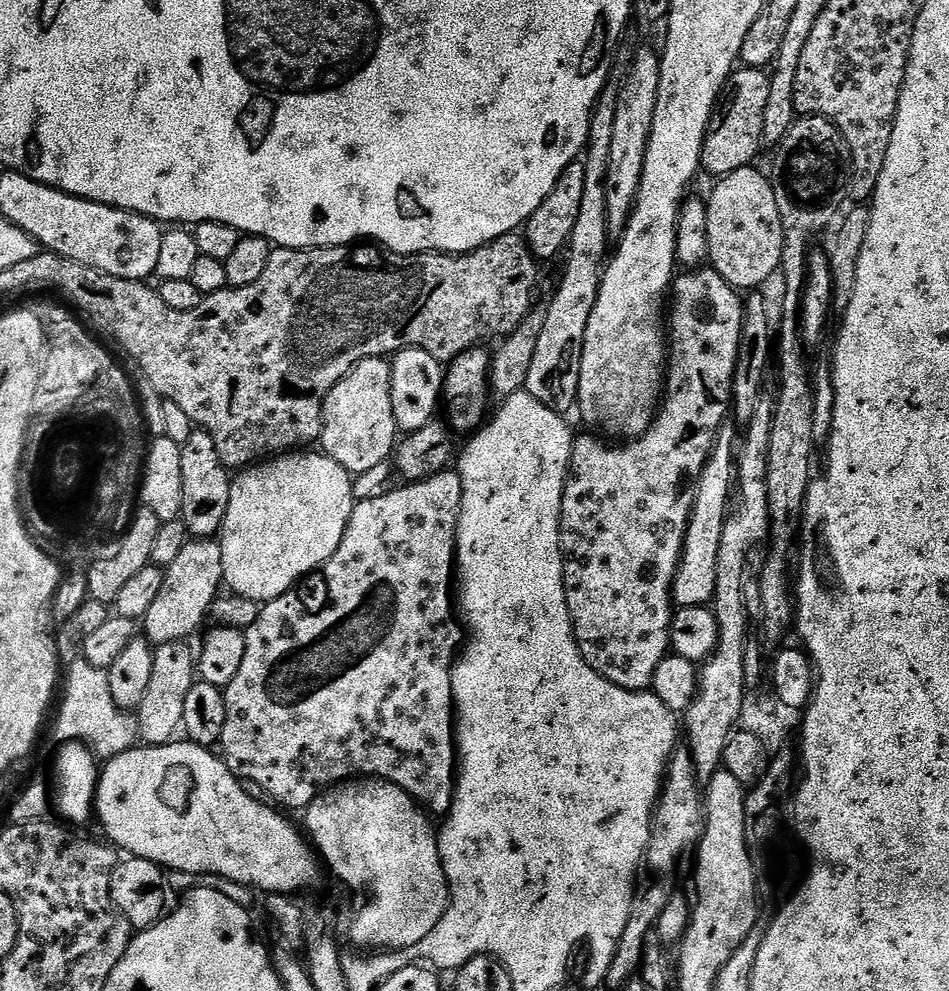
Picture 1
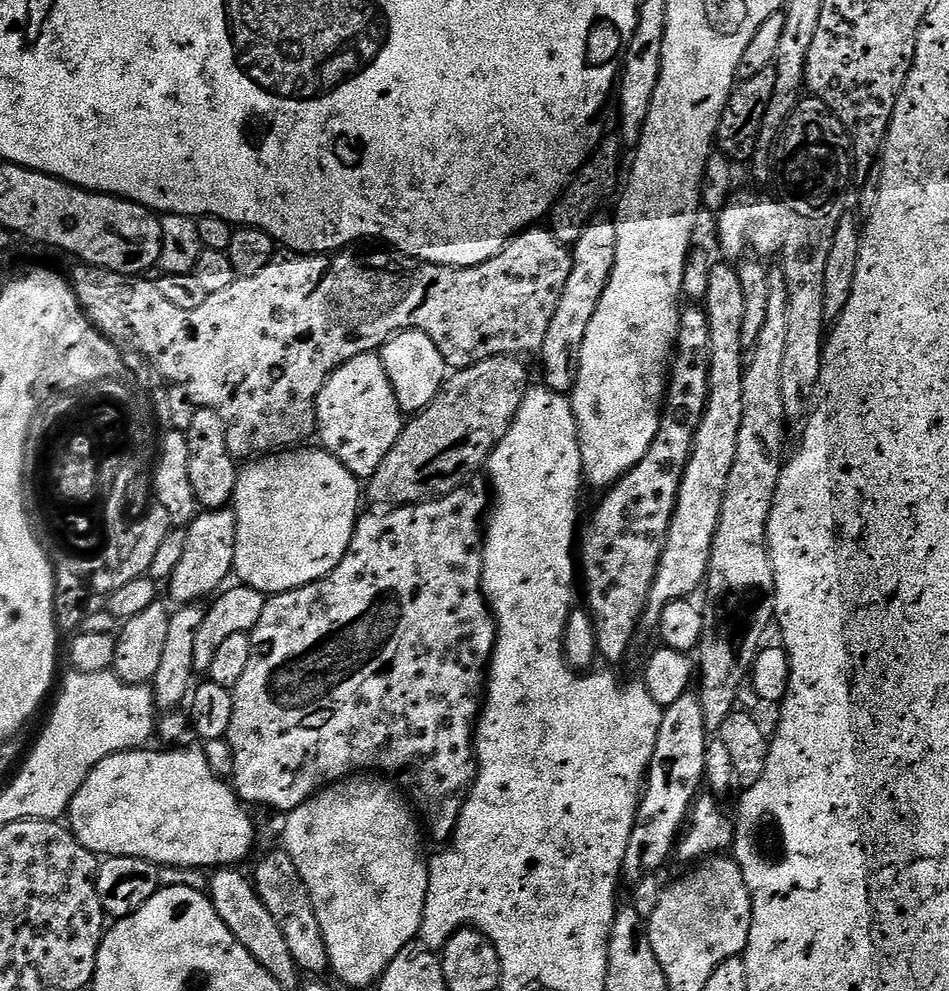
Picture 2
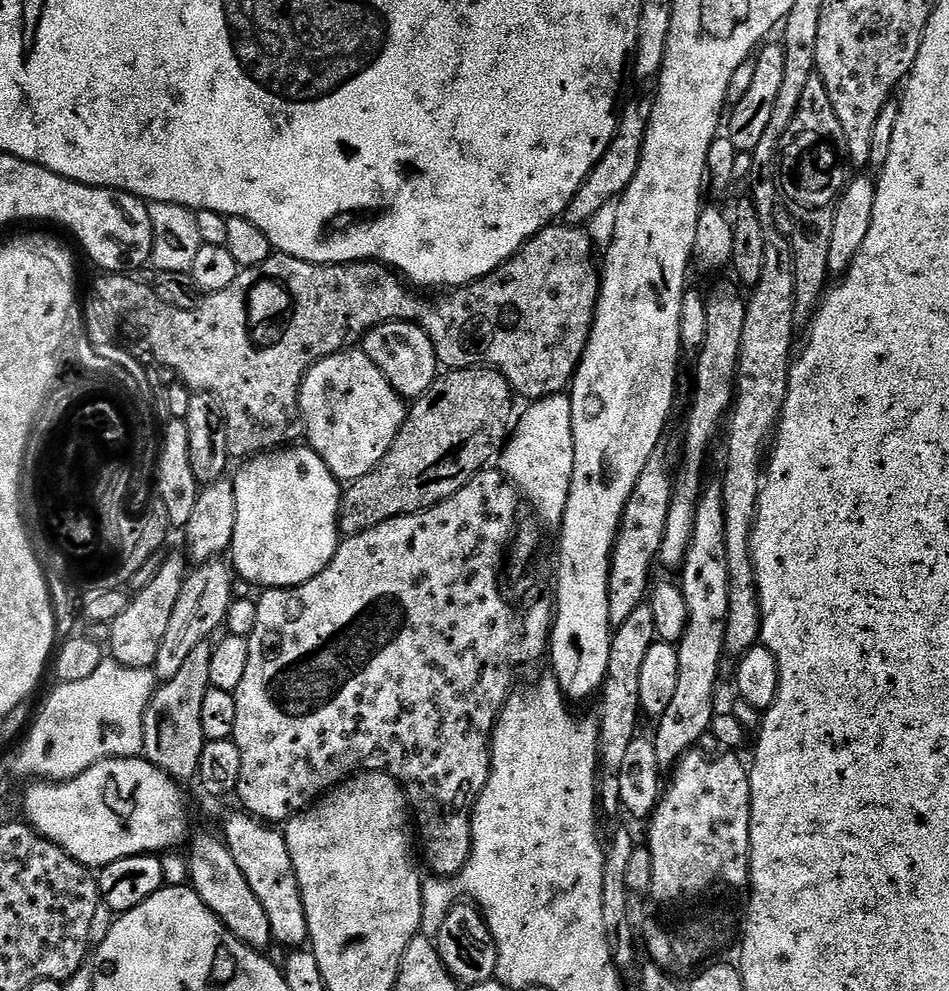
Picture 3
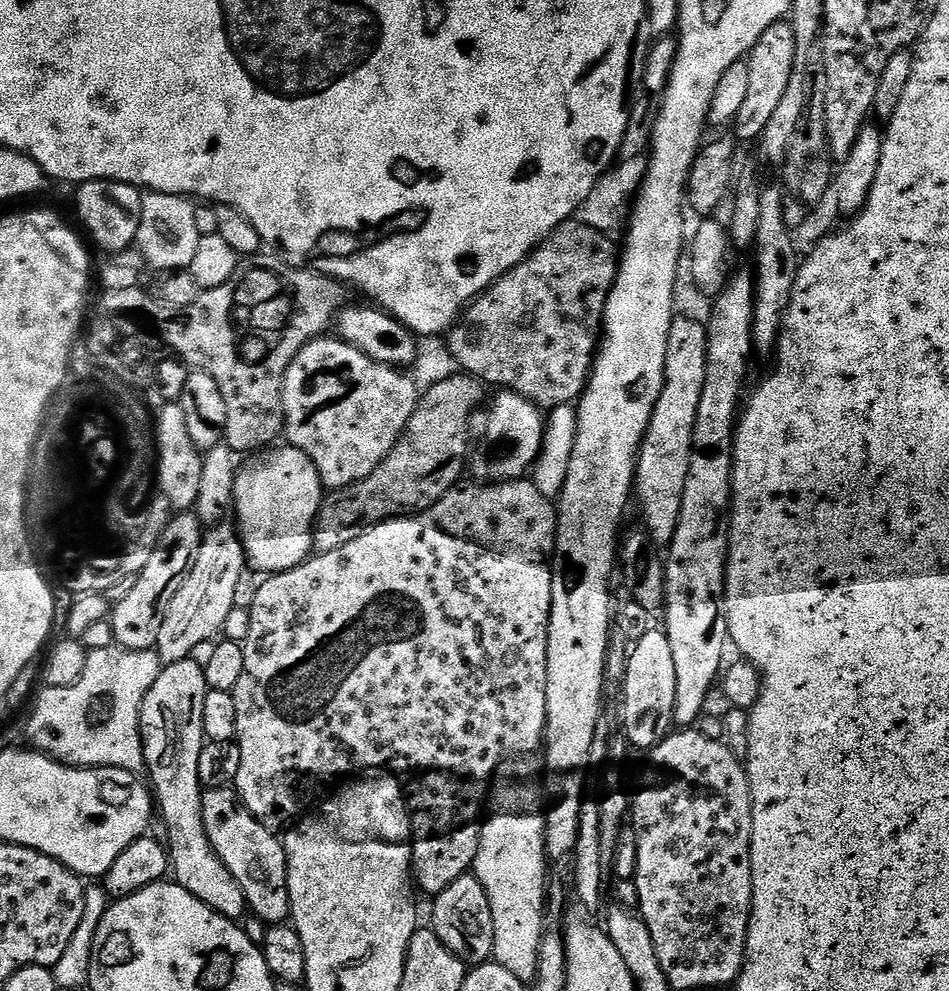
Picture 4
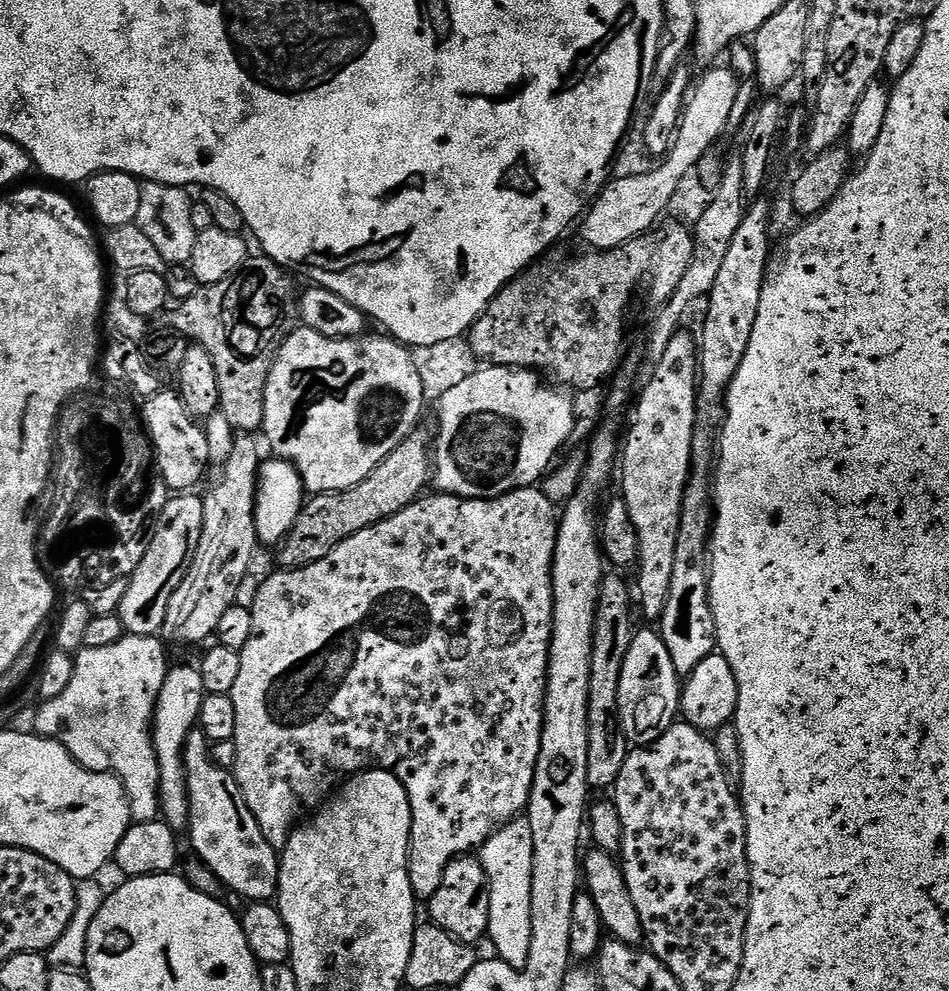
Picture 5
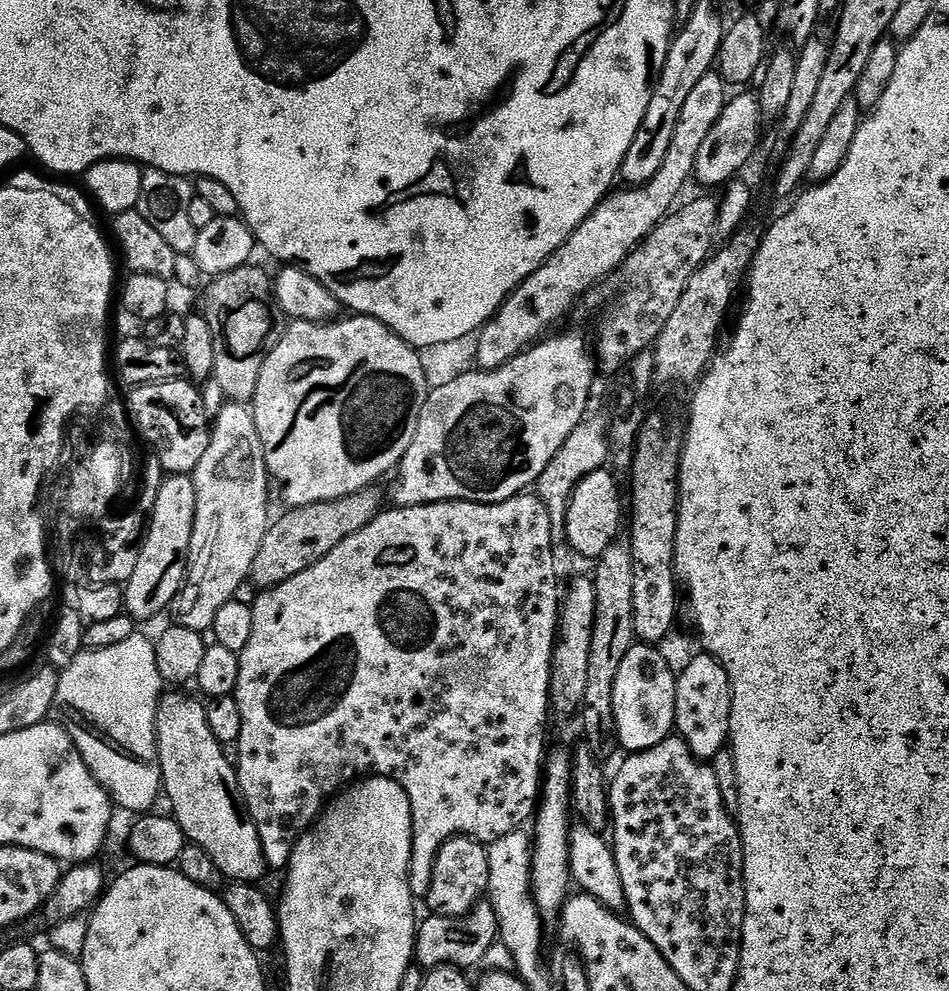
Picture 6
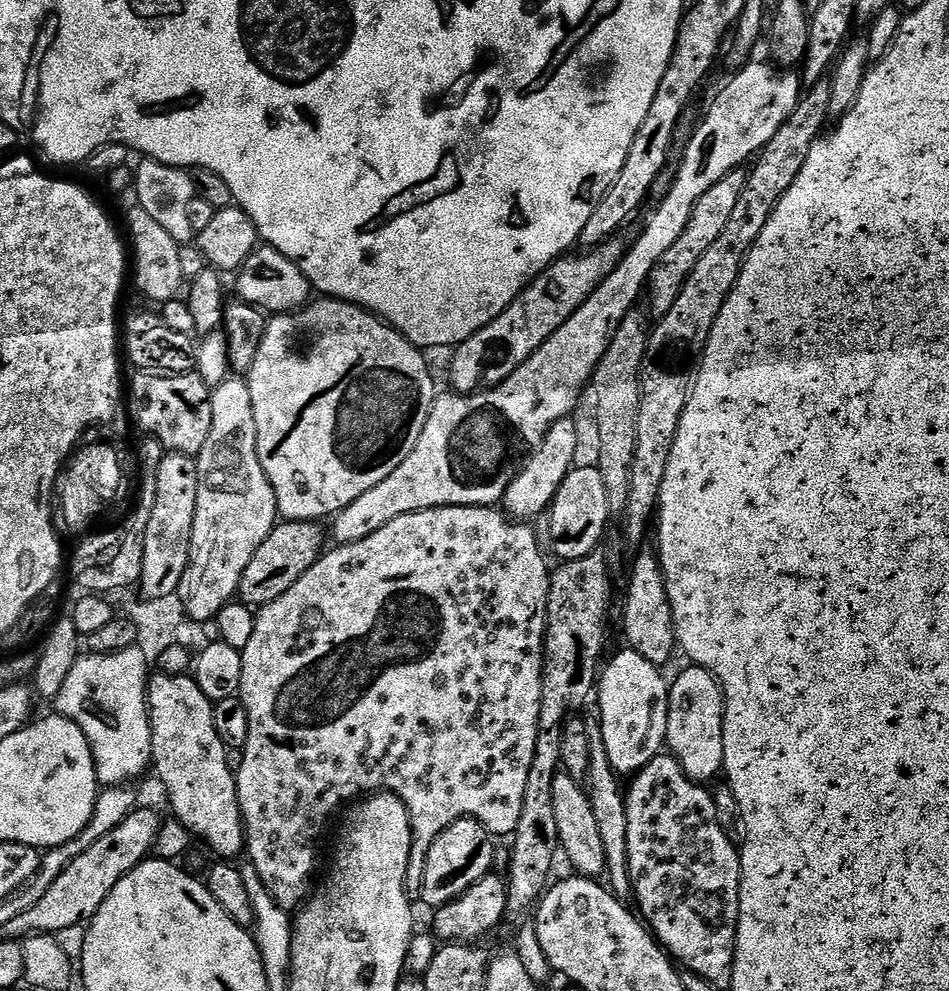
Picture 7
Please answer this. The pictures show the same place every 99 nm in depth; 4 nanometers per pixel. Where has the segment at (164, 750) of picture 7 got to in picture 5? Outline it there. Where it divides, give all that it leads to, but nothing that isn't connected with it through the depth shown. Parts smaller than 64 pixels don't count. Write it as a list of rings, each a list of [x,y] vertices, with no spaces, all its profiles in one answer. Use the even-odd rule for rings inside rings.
[[[194,730],[184,747],[184,769],[188,787],[188,826],[186,836],[192,839],[195,855],[225,889],[245,896],[248,902],[268,902],[276,895],[280,877],[280,857],[277,849],[262,838],[262,830],[242,798],[235,775],[219,768],[208,753],[210,742],[203,732]]]

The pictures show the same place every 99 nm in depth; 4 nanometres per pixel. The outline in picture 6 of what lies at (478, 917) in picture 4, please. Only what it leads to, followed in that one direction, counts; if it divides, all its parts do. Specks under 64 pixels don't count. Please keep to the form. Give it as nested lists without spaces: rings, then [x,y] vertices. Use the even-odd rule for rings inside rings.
[[[469,836],[450,838],[444,843],[442,850],[438,850],[438,858],[434,862],[434,874],[426,897],[427,911],[433,916],[445,916],[455,920],[467,917],[485,899],[489,882],[490,862],[487,847]]]

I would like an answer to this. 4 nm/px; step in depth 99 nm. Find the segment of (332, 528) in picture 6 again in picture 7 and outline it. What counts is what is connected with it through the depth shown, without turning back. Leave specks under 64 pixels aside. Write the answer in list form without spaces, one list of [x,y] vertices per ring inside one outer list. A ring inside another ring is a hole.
[[[284,520],[277,523],[262,546],[254,550],[254,558],[250,558],[246,570],[242,570],[239,603],[263,606],[286,594],[286,590],[290,590],[290,586],[294,586],[294,582],[298,582],[298,578],[302,578],[302,574],[306,574],[306,570],[310,570],[310,566],[314,566],[314,562],[325,551],[326,532],[320,527],[319,523],[310,520]]]

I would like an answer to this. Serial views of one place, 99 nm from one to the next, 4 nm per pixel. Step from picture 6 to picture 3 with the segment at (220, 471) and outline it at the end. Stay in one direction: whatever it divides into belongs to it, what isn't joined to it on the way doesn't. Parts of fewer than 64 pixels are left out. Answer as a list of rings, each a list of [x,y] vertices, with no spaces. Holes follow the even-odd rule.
[[[213,558],[207,564],[199,565],[185,580],[182,594],[178,594],[178,606],[174,606],[170,626],[166,629],[166,638],[162,638],[162,647],[158,650],[158,658],[154,665],[157,681],[174,678],[174,674],[182,670],[190,650],[205,643],[209,639],[208,635],[219,624],[221,627],[227,621],[228,607],[234,599],[232,580],[234,581],[233,569],[220,558]]]

